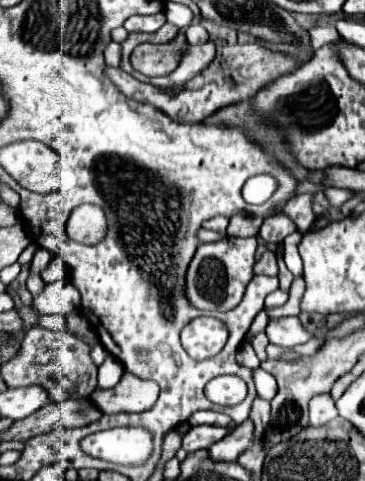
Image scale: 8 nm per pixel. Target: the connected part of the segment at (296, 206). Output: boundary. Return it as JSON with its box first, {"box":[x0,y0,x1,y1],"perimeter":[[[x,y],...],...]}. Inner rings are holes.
{"box":[284,192,316,232],"perimeter":[[[306,192],[306,194],[298,194],[298,196],[294,196],[288,204],[286,204],[286,208],[284,208],[284,214],[288,214],[294,222],[296,222],[296,226],[298,226],[298,232],[308,232],[308,228],[314,224],[314,220],[316,220],[316,214],[314,214],[314,210],[312,210],[312,198],[314,198],[314,194],[312,192]]]}

